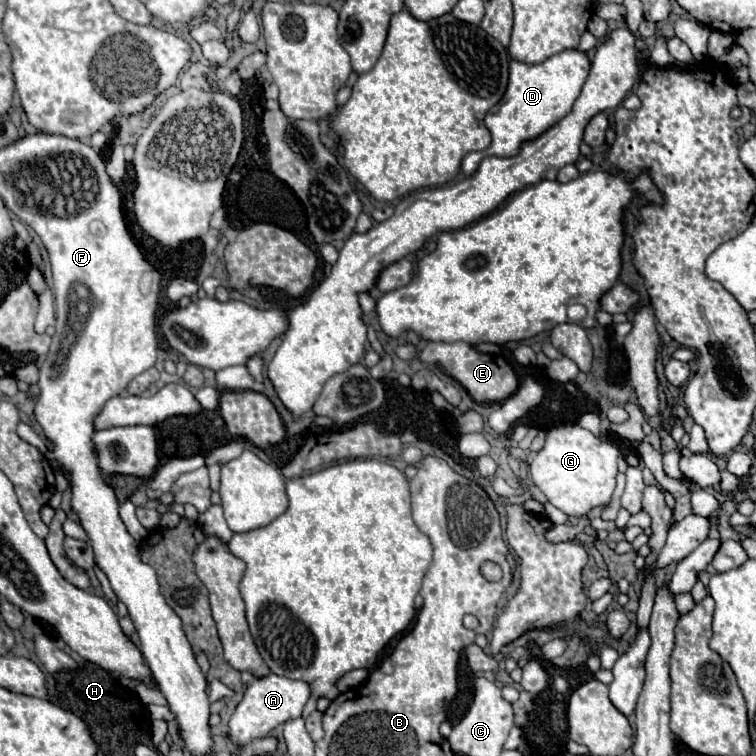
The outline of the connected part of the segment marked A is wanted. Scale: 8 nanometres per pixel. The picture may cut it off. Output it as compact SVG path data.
M270 673L268 677L262 677L262 679L254 679L246 687L242 701L238 703L238 707L234 709L234 713L232 713L230 721L228 721L230 741L234 745L238 745L238 747L244 747L254 739L262 739L262 737L270 735L270 731L276 729L278 725L286 723L288 719L300 717L308 697L310 697L308 683L284 679L284 677L274 675L274 673Z

